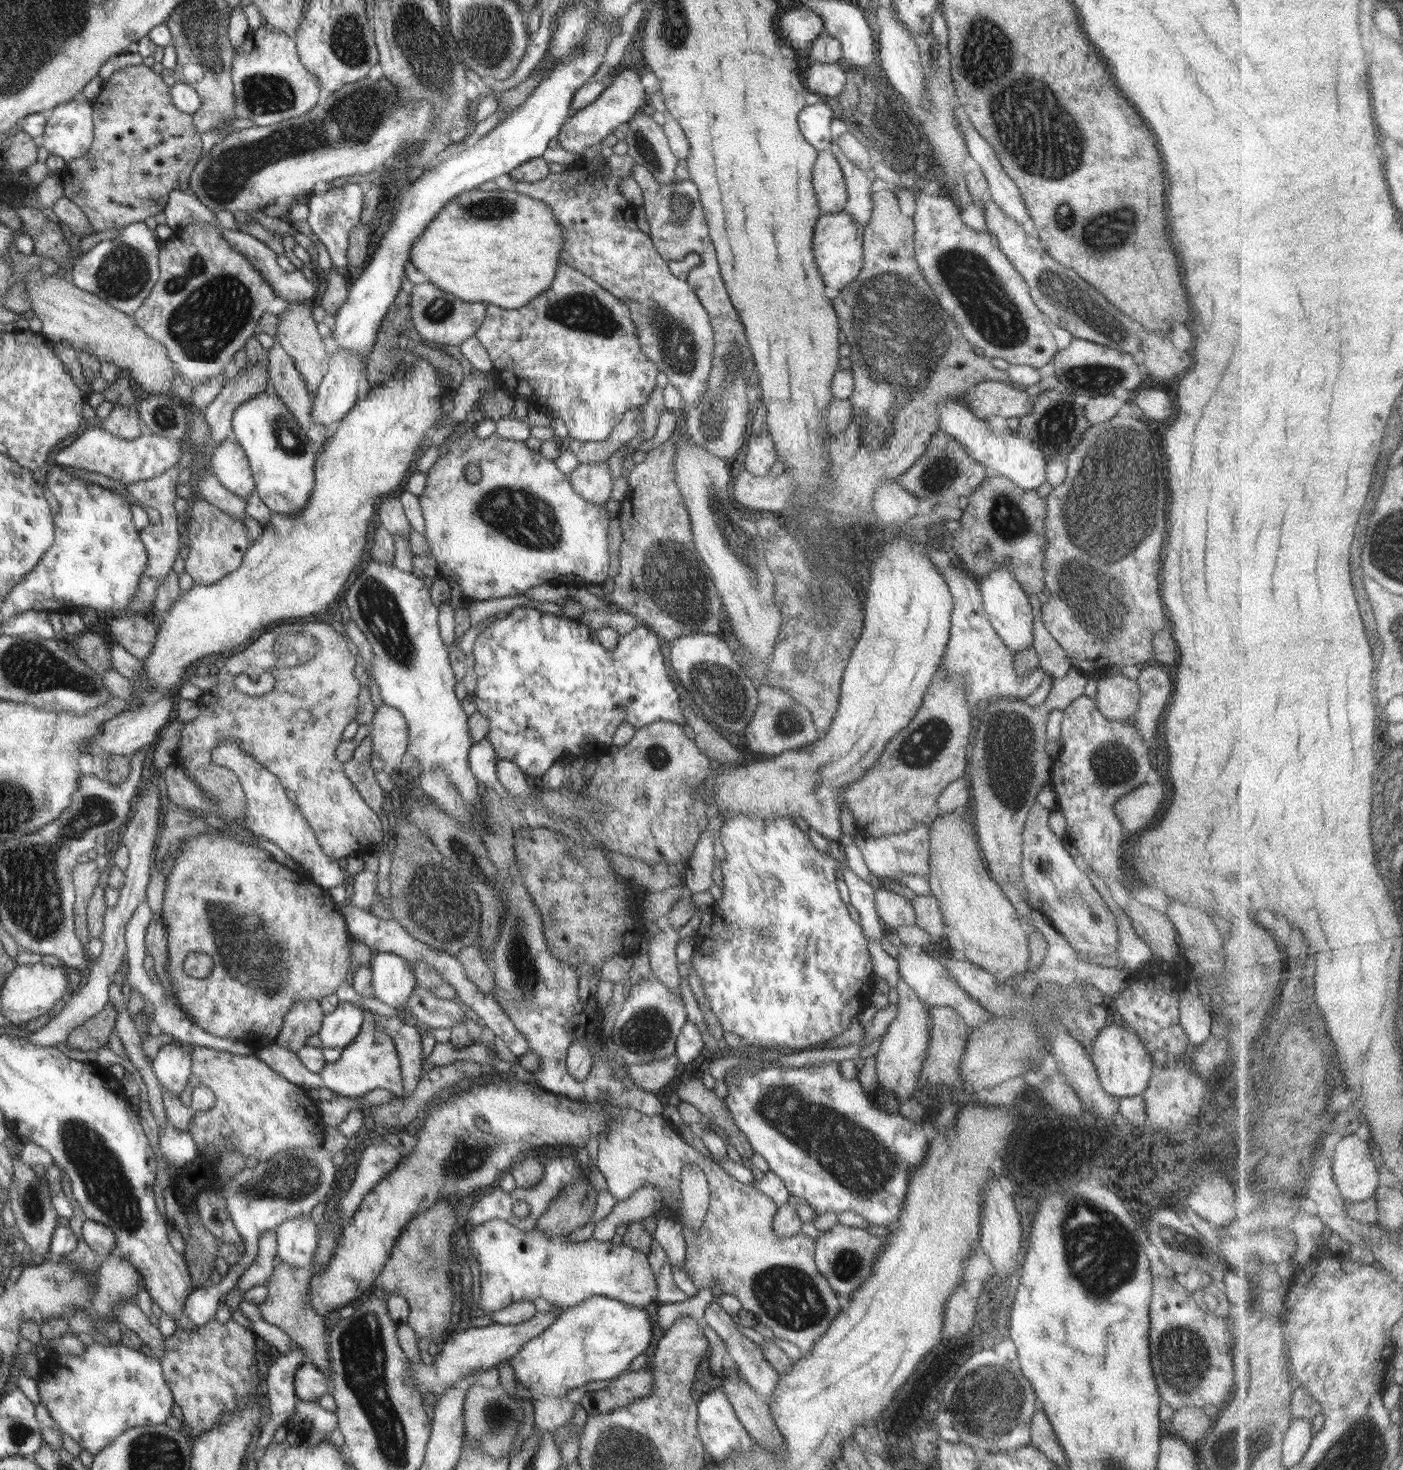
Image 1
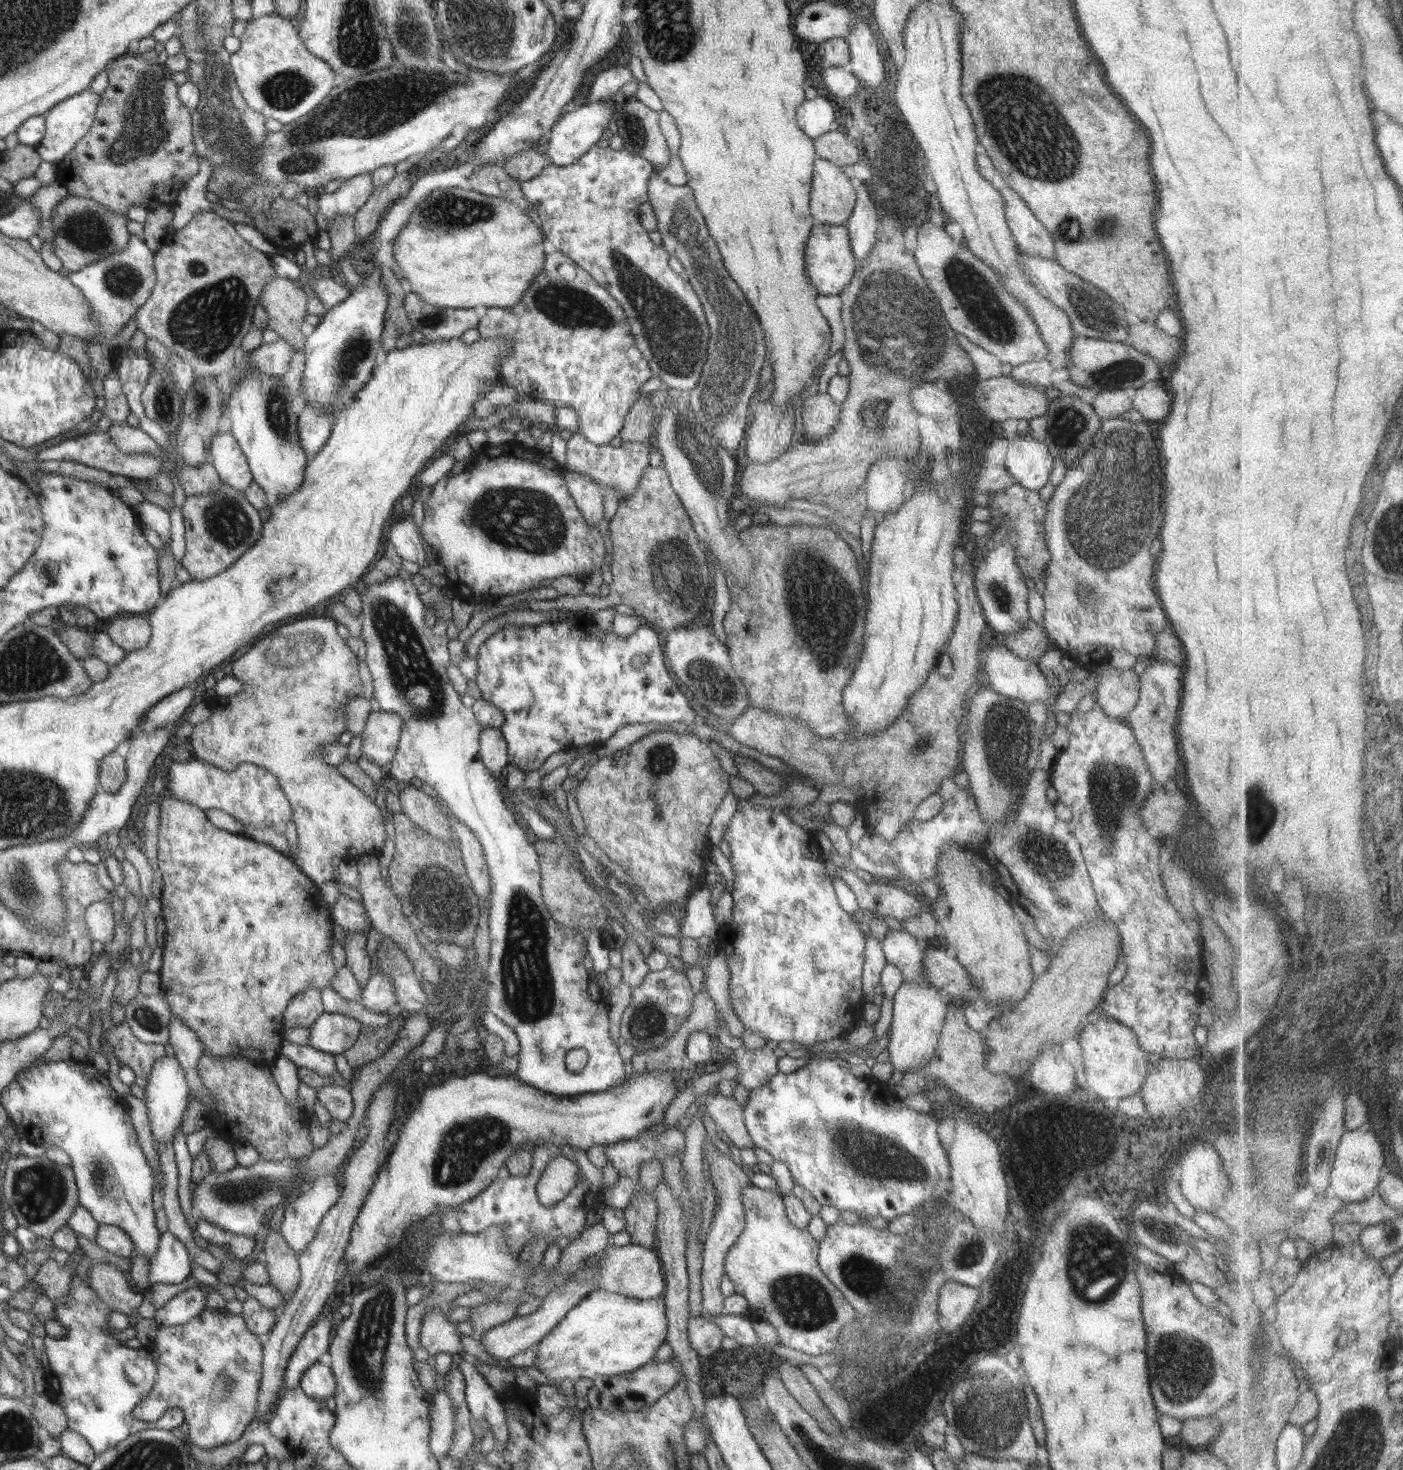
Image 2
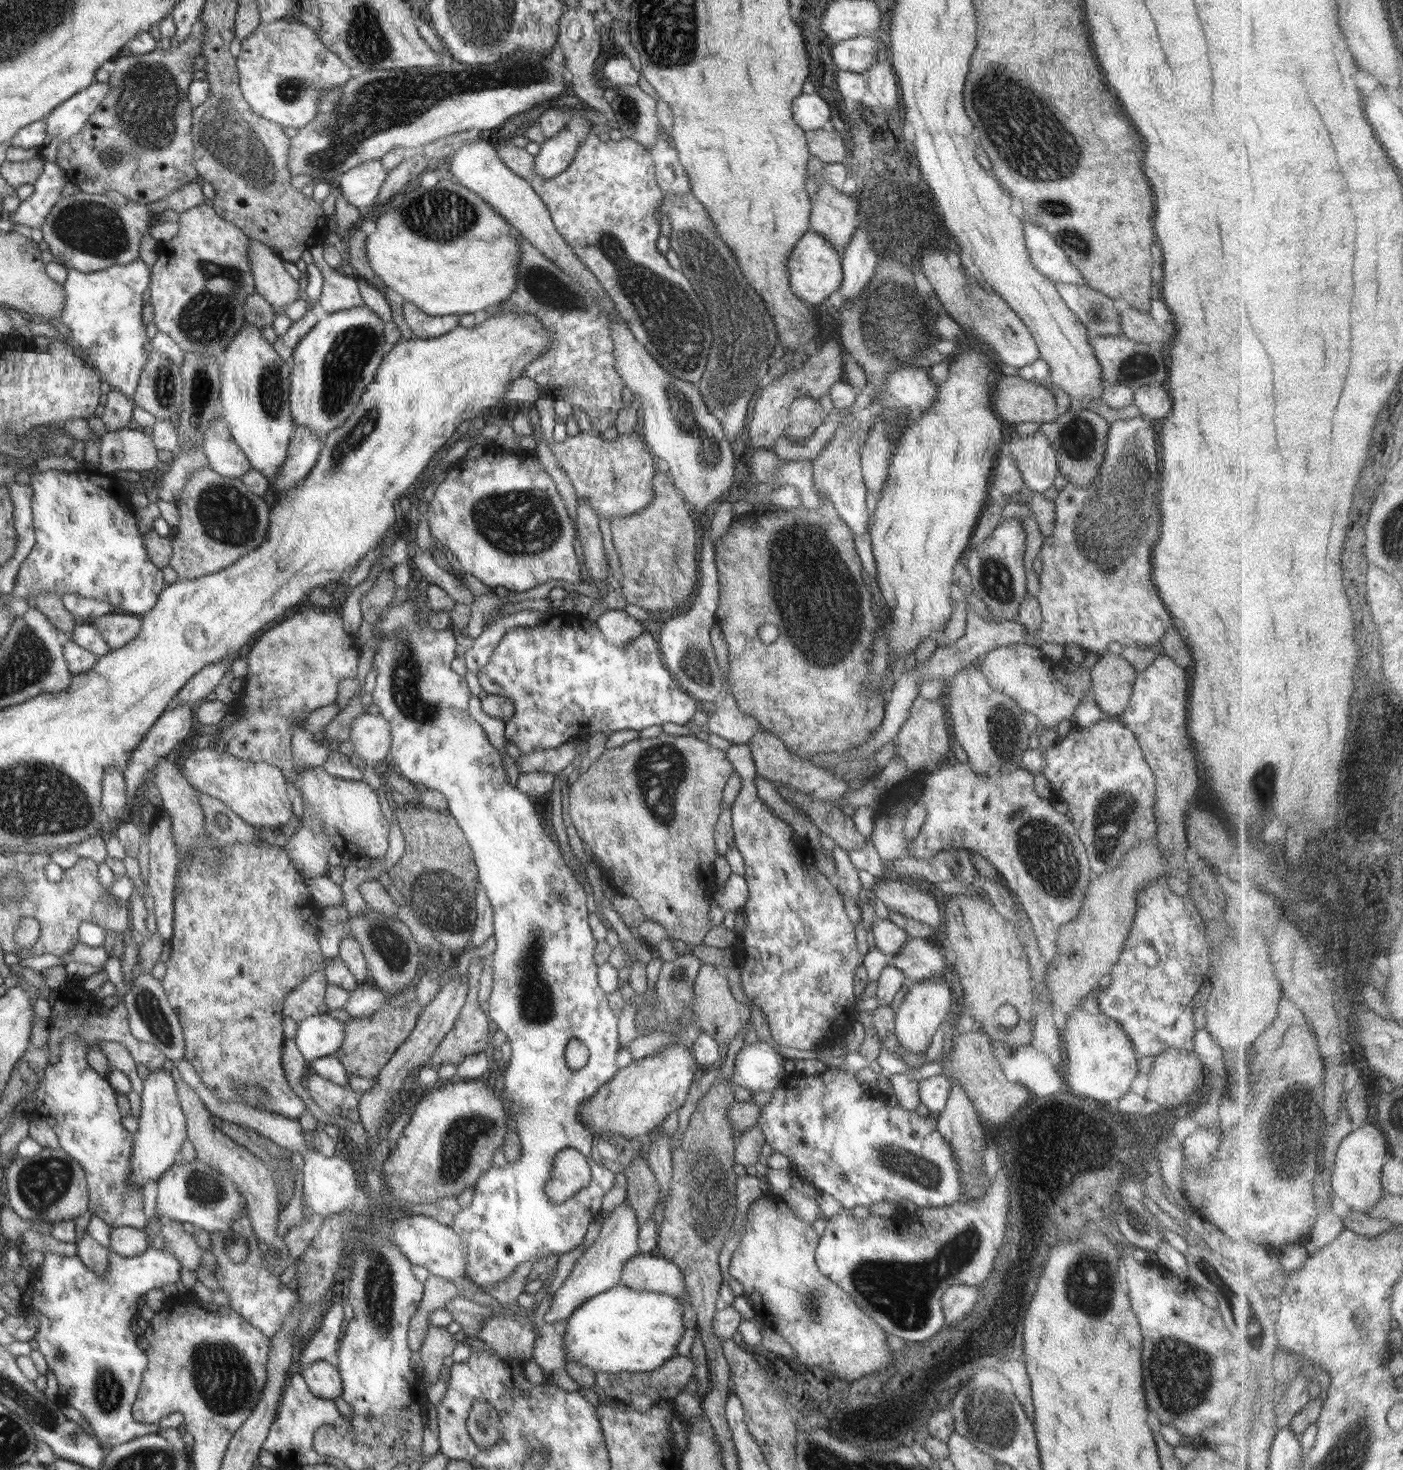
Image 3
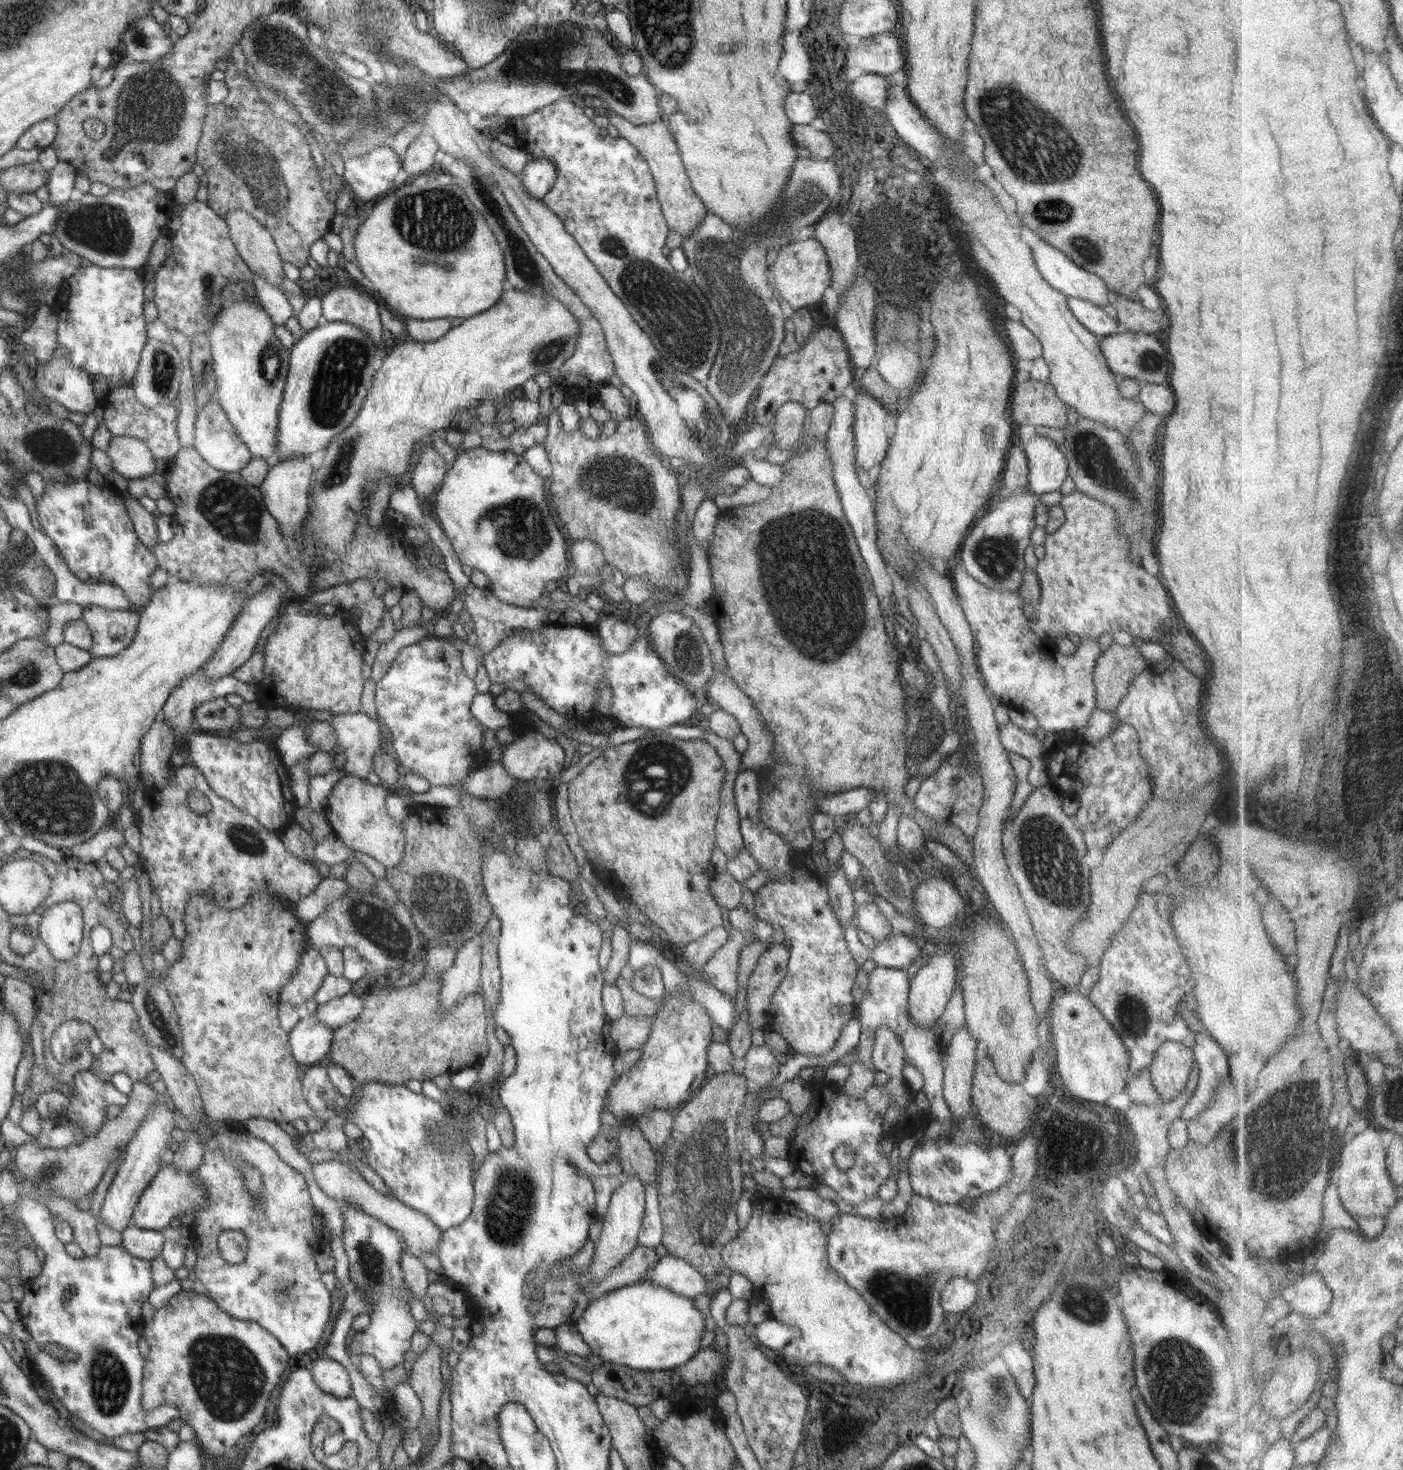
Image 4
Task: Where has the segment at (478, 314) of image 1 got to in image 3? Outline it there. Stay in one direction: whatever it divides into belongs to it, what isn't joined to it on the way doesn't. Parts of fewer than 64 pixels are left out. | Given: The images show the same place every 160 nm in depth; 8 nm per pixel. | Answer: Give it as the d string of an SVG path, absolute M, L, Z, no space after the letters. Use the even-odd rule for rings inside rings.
M404 302L402 310L408 326L412 329L412 336L416 339L431 339L444 336L458 326L460 318L460 315L455 314L430 316L412 302Z

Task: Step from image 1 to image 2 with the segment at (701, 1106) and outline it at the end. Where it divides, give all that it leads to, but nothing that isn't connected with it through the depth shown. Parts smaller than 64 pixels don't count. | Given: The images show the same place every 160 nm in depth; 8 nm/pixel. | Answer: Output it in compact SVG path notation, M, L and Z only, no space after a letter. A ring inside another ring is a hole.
M720 1093L703 1095L702 1104L706 1106L706 1114L716 1123L718 1131L724 1132L731 1144L739 1149L755 1146L750 1133L746 1131L743 1105Z

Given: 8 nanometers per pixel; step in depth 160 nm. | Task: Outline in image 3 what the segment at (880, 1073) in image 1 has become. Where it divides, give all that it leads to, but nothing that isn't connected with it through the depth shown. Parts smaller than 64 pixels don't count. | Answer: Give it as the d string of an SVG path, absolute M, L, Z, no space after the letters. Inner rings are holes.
M932 979L932 981L914 984L914 987L906 994L904 1002L900 1004L895 1014L894 1034L898 1039L901 1055L912 1053L923 1055L932 1045L932 1038L936 1035L940 1025L948 1018L951 1011L954 994L949 980Z

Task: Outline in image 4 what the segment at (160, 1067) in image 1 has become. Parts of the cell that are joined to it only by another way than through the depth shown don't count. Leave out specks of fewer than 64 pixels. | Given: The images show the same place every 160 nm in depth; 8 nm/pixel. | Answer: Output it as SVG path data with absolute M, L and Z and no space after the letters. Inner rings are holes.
M156 1103L155 1105L152 1112L144 1118L144 1124L140 1124L136 1128L134 1136L127 1142L125 1158L118 1167L116 1175L106 1192L100 1215L97 1216L100 1223L104 1223L120 1232L126 1228L128 1220L133 1216L140 1196L149 1187L150 1181L160 1170L161 1165L165 1163L162 1156L167 1154L166 1150L173 1141L172 1131L176 1129L175 1111L168 1110L164 1103Z

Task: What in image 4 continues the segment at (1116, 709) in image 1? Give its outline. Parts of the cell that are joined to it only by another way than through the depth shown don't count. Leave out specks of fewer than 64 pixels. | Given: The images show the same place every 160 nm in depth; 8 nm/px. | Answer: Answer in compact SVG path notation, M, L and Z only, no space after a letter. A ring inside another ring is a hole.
M1114 642L1098 657L1093 672L1098 709L1109 714L1115 711L1131 682L1150 666L1138 649Z

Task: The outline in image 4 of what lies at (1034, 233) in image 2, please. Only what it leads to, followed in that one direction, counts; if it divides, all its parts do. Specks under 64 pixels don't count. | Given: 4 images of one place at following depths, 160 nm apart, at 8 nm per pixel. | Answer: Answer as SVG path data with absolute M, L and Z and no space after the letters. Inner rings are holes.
M1044 240L1031 251L1035 264L1046 274L1047 281L1056 290L1066 296L1096 303L1105 308L1113 319L1116 318L1117 311L1108 302L1110 290L1099 276L1080 268L1064 252L1046 244Z

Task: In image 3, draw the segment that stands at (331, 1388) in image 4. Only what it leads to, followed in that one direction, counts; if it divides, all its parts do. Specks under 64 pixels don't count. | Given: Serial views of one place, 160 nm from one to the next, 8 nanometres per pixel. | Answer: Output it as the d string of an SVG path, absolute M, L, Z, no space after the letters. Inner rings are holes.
M318 1361L306 1366L302 1371L309 1389L318 1398L334 1401L344 1392L344 1383L337 1366L326 1361Z

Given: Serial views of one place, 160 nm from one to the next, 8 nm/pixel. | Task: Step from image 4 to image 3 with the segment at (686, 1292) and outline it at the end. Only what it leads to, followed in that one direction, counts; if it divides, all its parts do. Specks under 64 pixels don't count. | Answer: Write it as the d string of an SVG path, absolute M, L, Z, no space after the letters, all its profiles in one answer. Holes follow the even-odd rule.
M636 1253L634 1258L626 1260L623 1266L621 1278L624 1284L632 1290L638 1292L654 1292L658 1294L667 1294L668 1296L678 1298L680 1295L686 1295L685 1280L682 1271L676 1264L664 1259L663 1257L652 1256L650 1253Z

